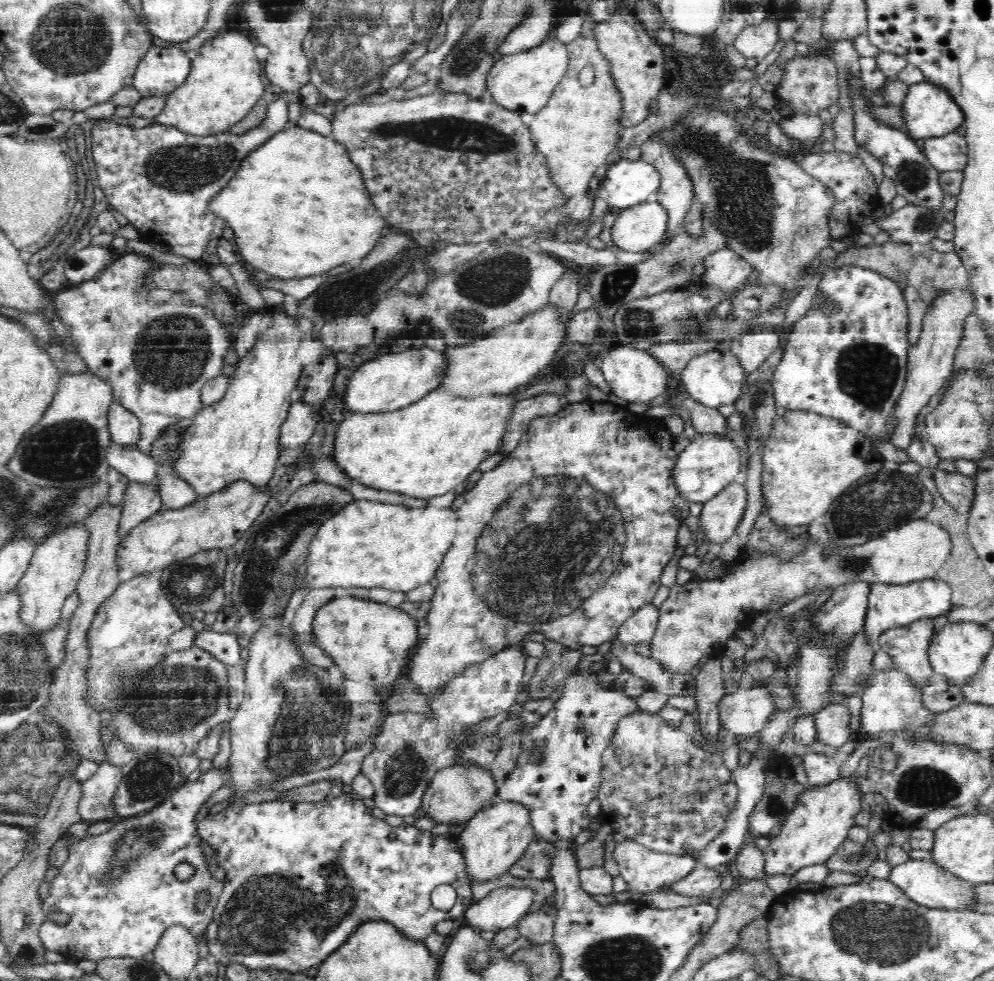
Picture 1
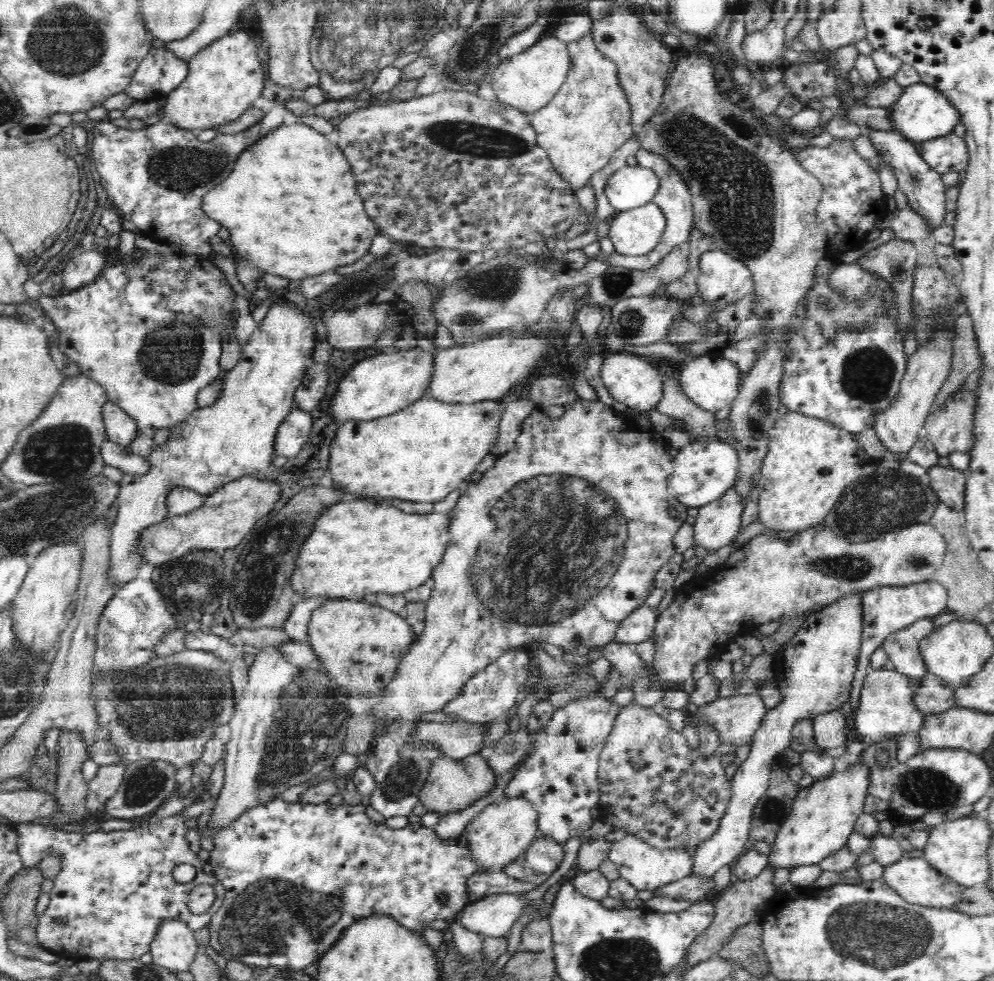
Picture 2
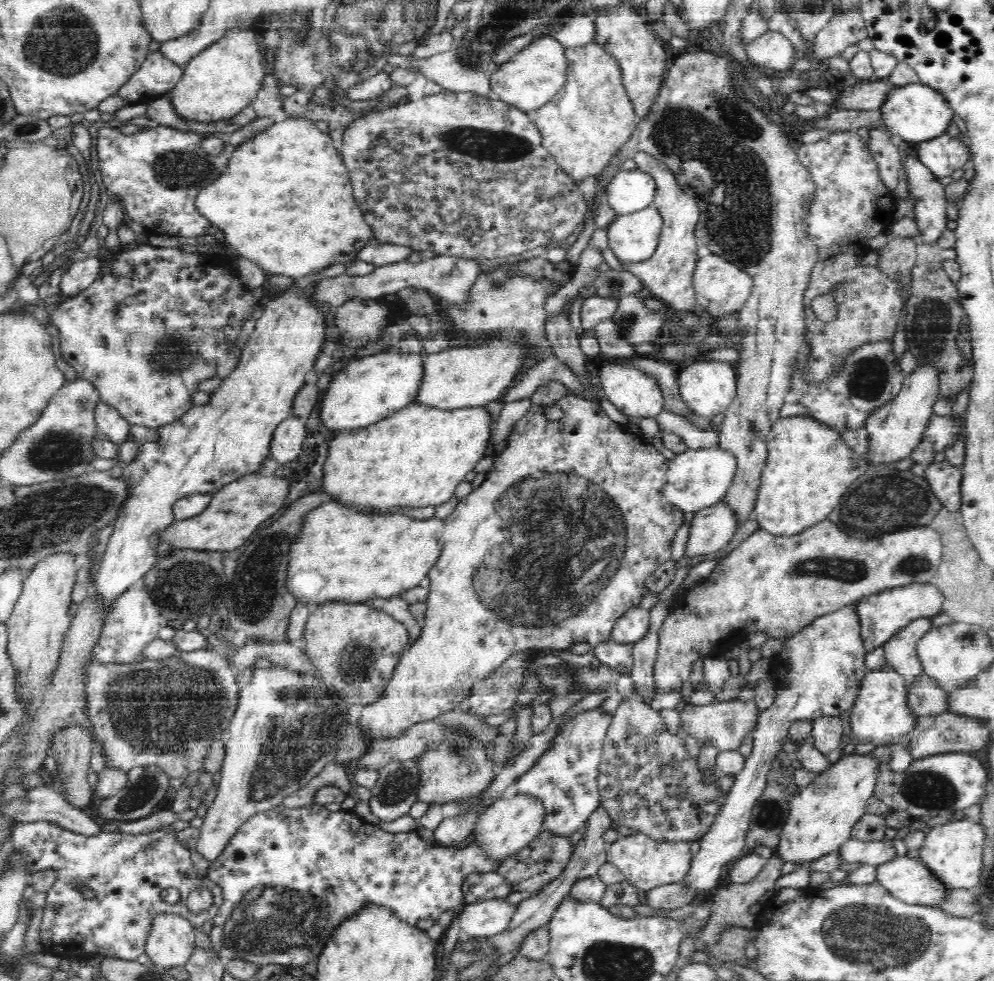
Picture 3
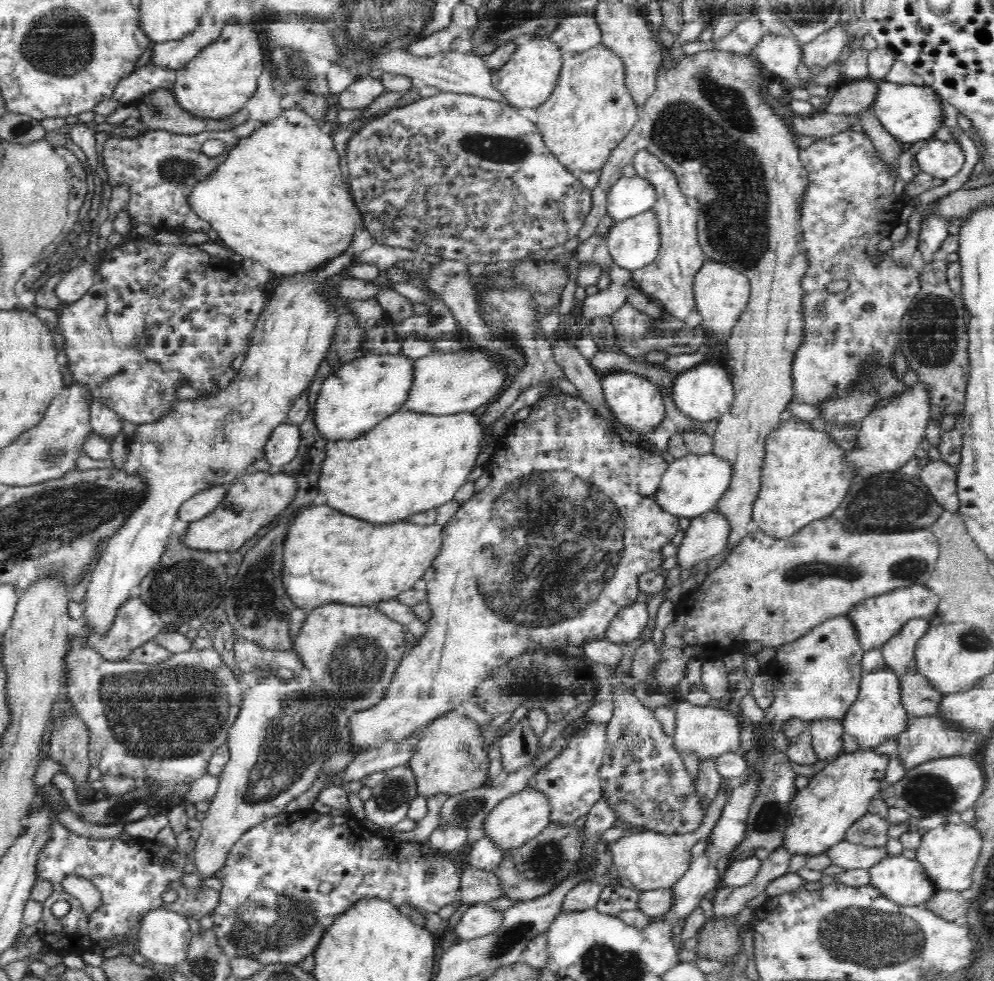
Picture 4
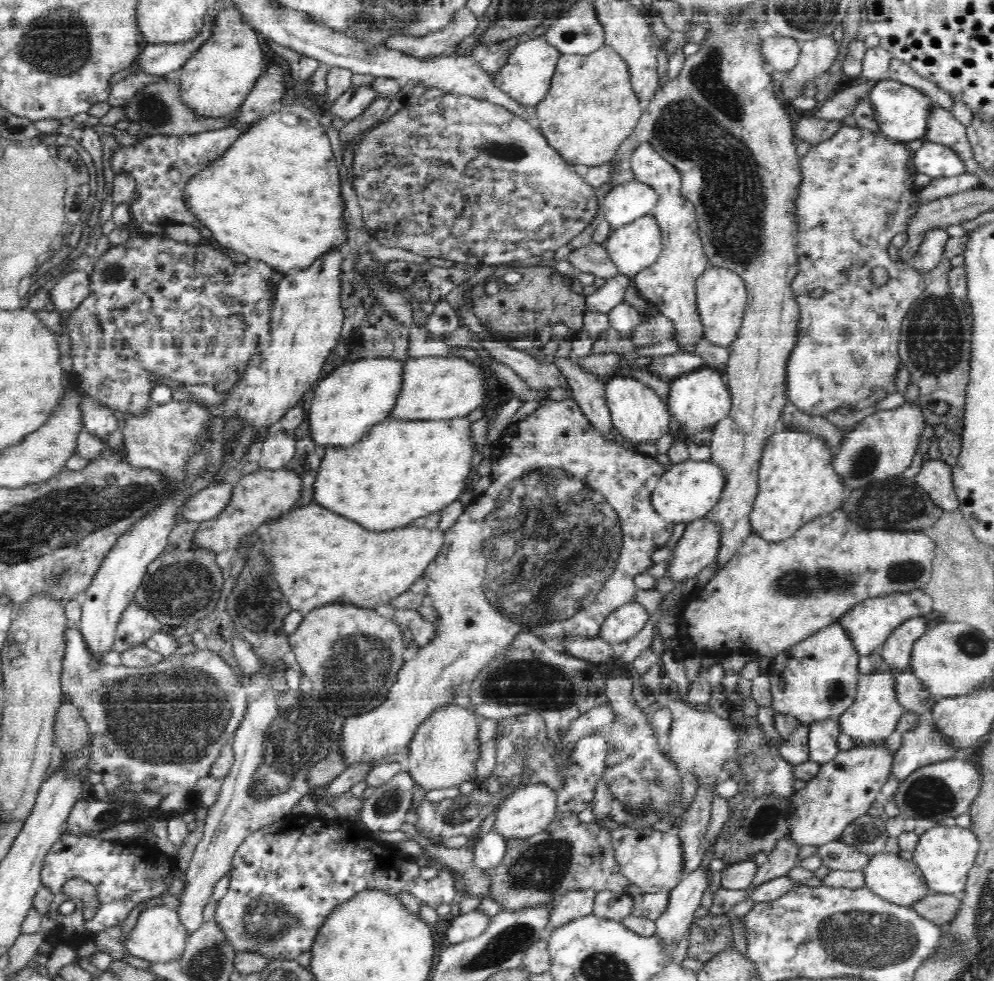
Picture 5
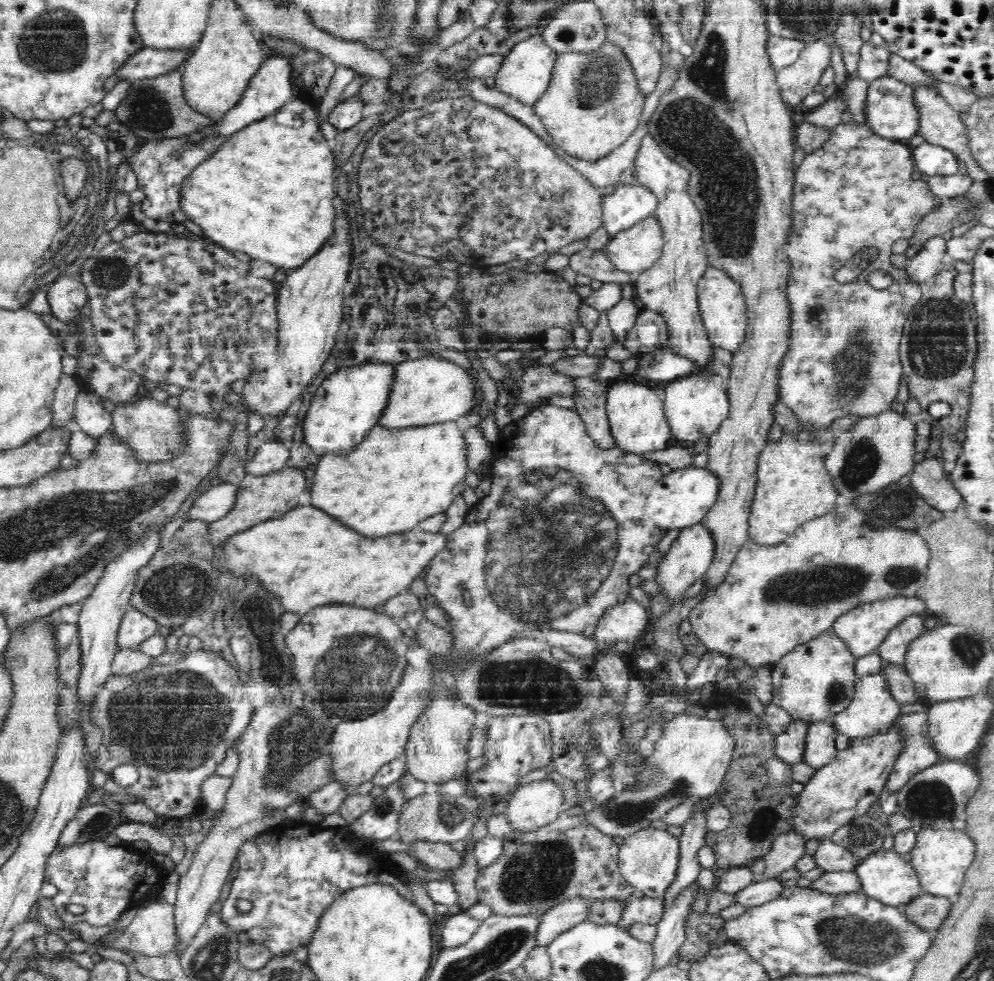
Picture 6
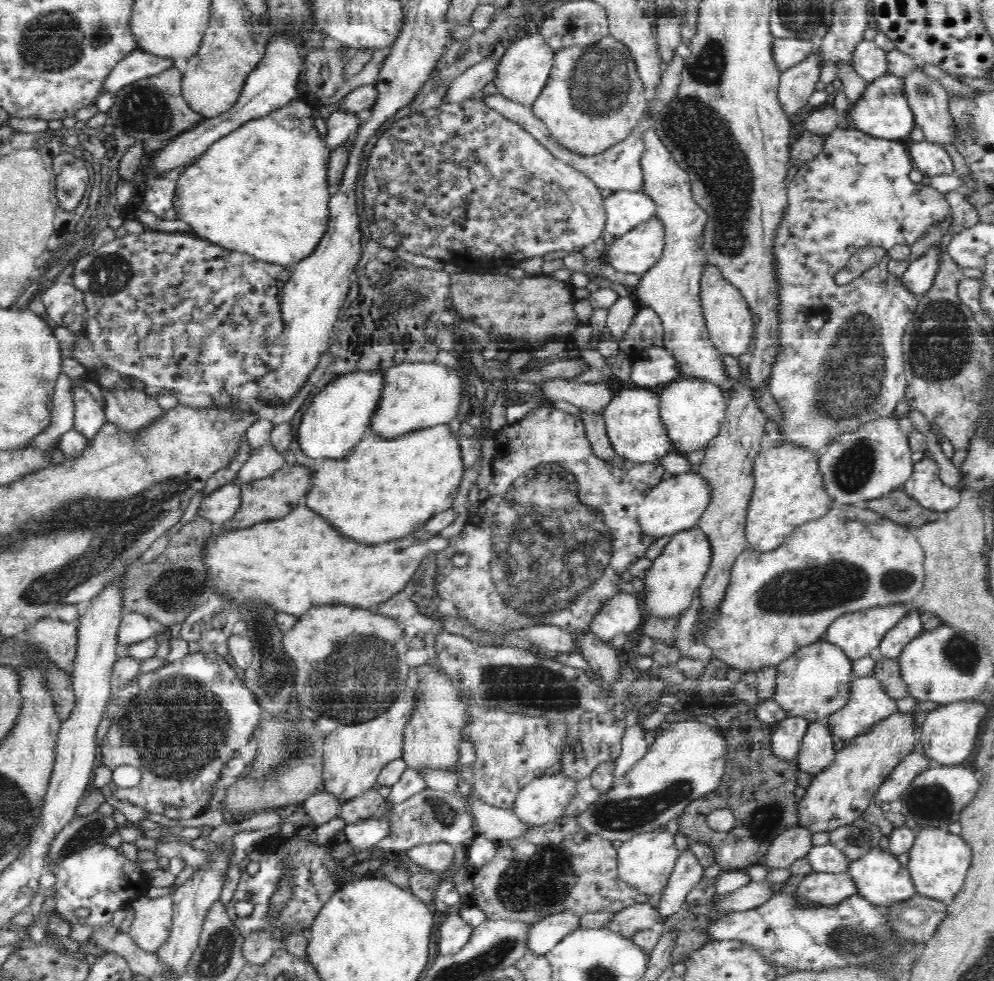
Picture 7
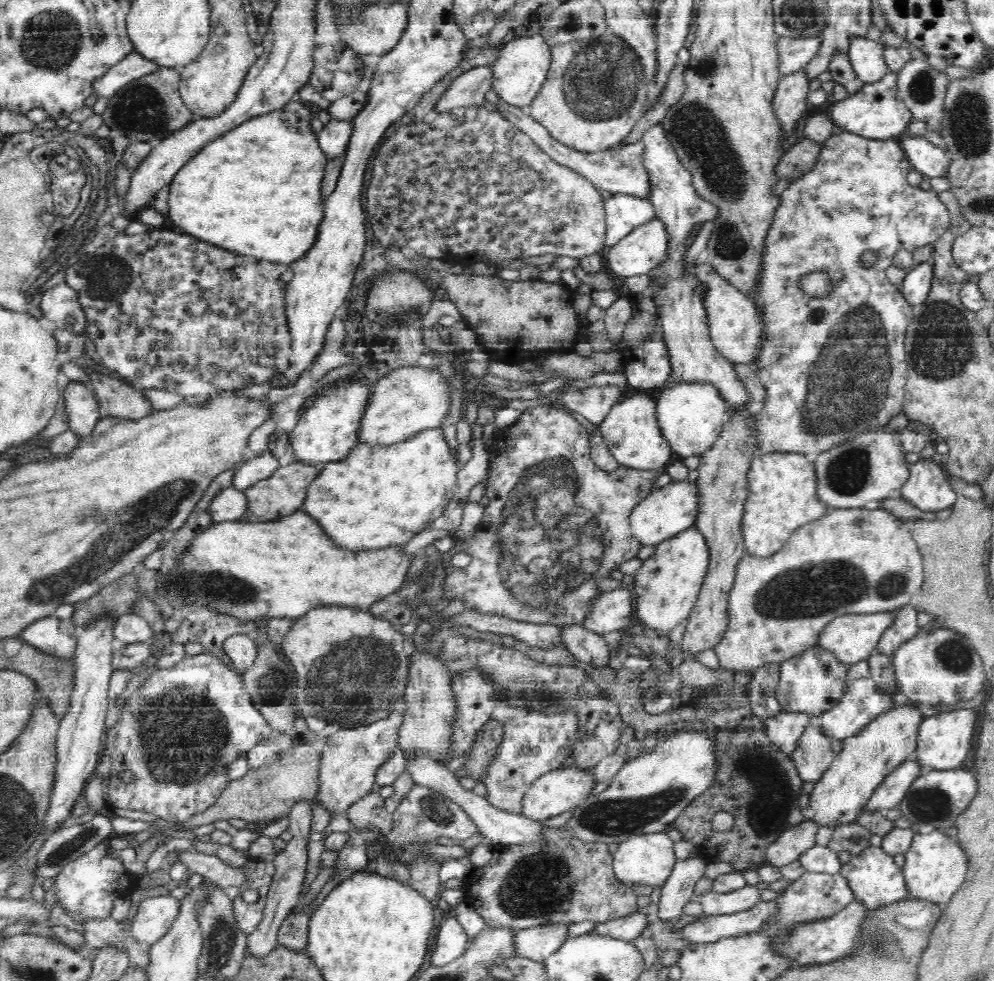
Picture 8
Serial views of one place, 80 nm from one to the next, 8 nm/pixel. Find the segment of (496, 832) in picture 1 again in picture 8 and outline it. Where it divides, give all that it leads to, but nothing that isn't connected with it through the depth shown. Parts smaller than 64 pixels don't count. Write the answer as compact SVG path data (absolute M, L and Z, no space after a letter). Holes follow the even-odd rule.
M572 767L550 771L548 774L540 776L538 780L531 782L530 786L526 788L526 792L524 792L522 800L520 800L520 814L536 822L548 820L548 818L558 816L588 798L594 786L594 779L590 777L590 772L588 771L580 772L572 769Z

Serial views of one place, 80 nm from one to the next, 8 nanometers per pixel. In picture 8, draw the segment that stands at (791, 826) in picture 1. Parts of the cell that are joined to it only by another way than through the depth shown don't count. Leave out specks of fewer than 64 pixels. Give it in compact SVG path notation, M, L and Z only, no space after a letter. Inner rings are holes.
M903 706L893 708L885 715L879 716L867 727L864 727L856 736L843 740L843 748L837 754L837 758L826 769L826 772L814 782L809 794L808 808L804 810L805 820L821 826L834 828L856 821L861 812L866 808L869 798L874 791L883 783L883 780L904 760L913 756L917 750L916 739L918 737L920 723L923 716L915 706Z

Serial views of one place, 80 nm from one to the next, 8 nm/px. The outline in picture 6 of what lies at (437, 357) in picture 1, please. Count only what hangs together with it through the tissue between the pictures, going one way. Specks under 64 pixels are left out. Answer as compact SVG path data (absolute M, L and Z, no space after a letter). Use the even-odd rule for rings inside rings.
M368 361L338 368L319 380L303 421L306 444L318 454L342 453L360 444L372 428L379 424L384 411L390 406L396 367L391 362Z

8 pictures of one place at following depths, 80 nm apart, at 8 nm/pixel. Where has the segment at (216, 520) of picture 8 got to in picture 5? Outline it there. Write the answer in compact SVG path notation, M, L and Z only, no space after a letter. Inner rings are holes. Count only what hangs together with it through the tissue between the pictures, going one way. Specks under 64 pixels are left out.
M222 482L201 489L183 504L182 520L189 523L210 520L224 508L224 504L228 504L232 488L233 484Z

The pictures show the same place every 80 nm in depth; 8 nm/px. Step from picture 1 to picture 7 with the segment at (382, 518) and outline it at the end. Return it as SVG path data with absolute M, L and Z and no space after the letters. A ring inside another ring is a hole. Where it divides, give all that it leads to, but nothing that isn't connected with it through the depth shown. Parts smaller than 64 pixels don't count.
M295 506L284 518L264 521L254 526L214 536L212 546L204 553L213 590L236 600L240 605L246 598L260 598L274 608L292 615L304 615L321 605L349 605L370 609L399 596L412 580L421 562L444 550L448 539L438 533L426 540L418 540L413 533L382 544L362 544L350 536L340 534L326 516L309 506Z

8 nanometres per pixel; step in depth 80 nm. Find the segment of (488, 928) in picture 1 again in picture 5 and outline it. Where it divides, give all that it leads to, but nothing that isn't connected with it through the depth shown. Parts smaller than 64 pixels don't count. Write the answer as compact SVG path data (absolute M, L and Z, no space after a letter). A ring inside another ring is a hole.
M477 908L466 914L459 914L447 928L447 940L450 944L456 944L480 936L490 926L492 919L493 916L488 916Z

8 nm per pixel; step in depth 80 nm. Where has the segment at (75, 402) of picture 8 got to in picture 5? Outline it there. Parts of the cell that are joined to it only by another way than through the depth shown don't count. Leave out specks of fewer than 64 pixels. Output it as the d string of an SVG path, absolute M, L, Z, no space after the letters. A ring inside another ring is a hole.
M86 397L84 400L84 422L85 430L100 438L107 438L114 430L118 430L118 418L110 408Z

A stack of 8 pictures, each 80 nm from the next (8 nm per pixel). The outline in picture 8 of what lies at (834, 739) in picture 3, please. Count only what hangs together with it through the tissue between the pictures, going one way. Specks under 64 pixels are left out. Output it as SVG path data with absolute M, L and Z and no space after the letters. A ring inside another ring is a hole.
M814 721L805 728L798 748L790 757L796 765L801 779L816 782L837 758L832 752L832 737L826 734L820 724Z

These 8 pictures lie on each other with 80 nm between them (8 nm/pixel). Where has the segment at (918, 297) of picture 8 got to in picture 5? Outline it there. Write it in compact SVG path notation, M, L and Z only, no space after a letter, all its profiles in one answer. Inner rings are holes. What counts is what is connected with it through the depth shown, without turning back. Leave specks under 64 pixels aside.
M932 224L922 236L920 248L914 257L915 260L910 261L907 266L918 273L924 274L928 270L934 269L943 261L944 244L946 244L948 238L946 228L942 228L938 224Z

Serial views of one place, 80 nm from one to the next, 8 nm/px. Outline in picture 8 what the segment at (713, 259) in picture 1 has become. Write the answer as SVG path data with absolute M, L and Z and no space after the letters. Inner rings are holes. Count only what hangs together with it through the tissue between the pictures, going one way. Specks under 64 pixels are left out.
M703 259L697 264L697 274L697 278L706 288L703 303L710 340L718 352L729 361L733 360L748 365L748 360L756 354L756 348L760 342L760 332L762 332L762 323L760 323L754 303L723 276L720 276L712 264Z

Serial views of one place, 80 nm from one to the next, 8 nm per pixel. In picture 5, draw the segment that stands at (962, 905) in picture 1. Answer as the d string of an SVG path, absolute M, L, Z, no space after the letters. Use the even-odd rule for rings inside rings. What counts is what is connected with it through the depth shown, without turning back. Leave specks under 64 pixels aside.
M884 852L877 854L863 871L867 875L865 886L894 904L911 907L920 902L926 895L929 895L928 882L913 859L905 860L898 854Z

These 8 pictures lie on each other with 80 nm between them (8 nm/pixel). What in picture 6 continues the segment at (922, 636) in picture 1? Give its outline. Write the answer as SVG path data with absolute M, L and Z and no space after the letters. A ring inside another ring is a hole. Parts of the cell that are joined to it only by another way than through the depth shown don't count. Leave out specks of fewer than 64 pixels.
M908 616L903 623L898 624L884 643L879 647L878 652L882 658L883 665L904 668L906 666L906 655L912 642L927 632L924 622L925 616Z

